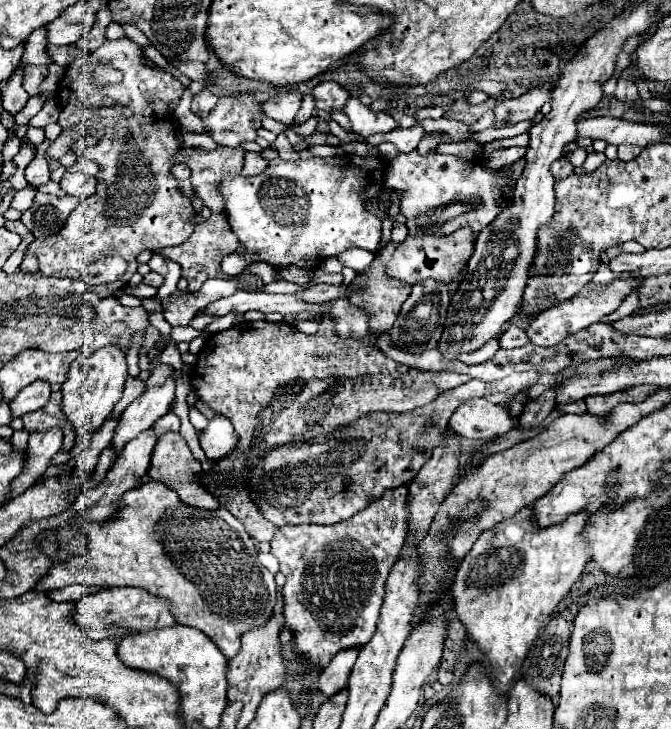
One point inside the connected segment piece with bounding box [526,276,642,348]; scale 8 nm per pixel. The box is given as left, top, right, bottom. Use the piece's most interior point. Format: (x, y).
(591, 304)

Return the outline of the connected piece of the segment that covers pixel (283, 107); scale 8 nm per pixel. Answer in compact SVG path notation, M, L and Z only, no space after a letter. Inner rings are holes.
M278 88L270 100L264 102L264 114L282 122L292 124L298 108L302 102L302 94L294 88Z

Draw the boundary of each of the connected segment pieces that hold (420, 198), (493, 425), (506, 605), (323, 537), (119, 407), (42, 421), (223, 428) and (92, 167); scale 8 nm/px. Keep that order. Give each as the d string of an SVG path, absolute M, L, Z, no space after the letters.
M418 150L398 154L385 172L384 185L403 192L400 214L406 218L410 234L452 234L462 226L470 226L476 234L486 228L500 214L500 190L510 178L498 178L480 160L466 160L458 156L442 156L434 150L420 156Z
M472 398L462 402L462 406L458 406L458 410L450 418L450 426L460 436L476 440L476 438L502 436L518 428L518 420L484 398Z
M526 506L514 518L486 530L456 570L450 588L454 612L470 640L488 658L502 692L514 684L540 628L572 584L578 582L590 560L586 540L580 536L586 520L588 516L578 512L562 524L540 530L534 522L532 506Z
M398 486L394 490L386 490L386 494L372 502L366 510L358 512L350 520L332 524L332 526L282 526L272 540L272 554L280 560L280 572L286 576L286 584L282 588L284 594L284 616L288 628L294 632L296 640L296 656L308 658L316 666L326 666L334 654L350 646L364 646L374 630L380 612L380 604L384 598L384 582L388 578L390 568L400 556L404 538L406 538L406 496L408 488Z
M128 376L123 390L123 396L119 402L114 406L113 411L109 417L120 416L126 407L140 396L146 389L146 381L139 378Z
M50 398L50 402L44 408L34 410L30 414L24 414L22 420L24 420L24 428L28 432L48 430L52 426L62 426L66 430L70 426L66 422L66 416L62 414L62 398Z
M222 414L210 418L208 426L200 432L200 446L206 452L208 460L226 456L230 450L234 450L236 444L238 444L238 436L232 428L232 422Z
M80 156L80 158L76 158L76 162L68 168L68 172L82 172L82 174L86 174L86 176L96 176L96 174L100 172L100 166L98 166L96 162Z

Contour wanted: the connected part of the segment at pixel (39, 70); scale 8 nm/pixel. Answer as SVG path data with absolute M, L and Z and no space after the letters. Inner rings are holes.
M24 66L24 90L30 96L38 96L40 84L44 78L46 78L44 66Z

